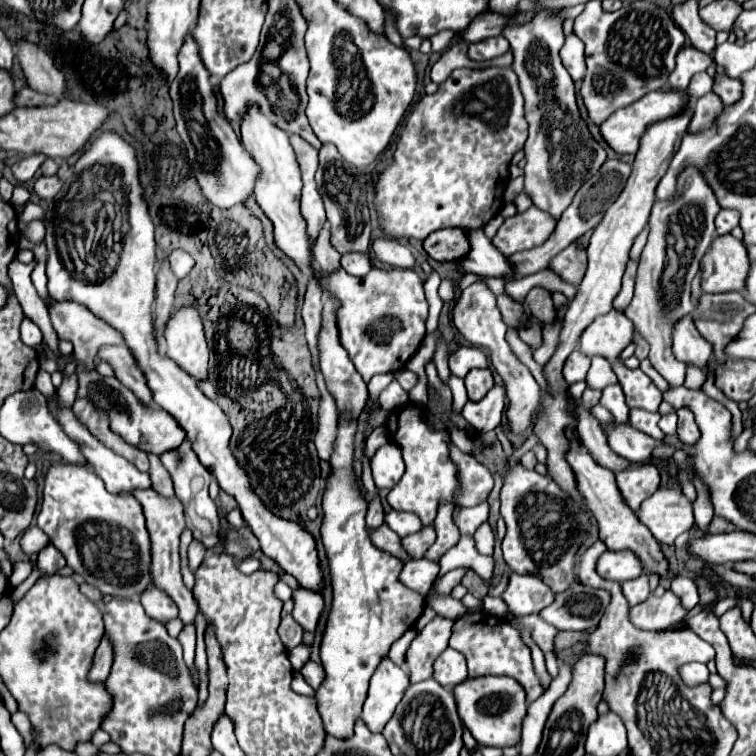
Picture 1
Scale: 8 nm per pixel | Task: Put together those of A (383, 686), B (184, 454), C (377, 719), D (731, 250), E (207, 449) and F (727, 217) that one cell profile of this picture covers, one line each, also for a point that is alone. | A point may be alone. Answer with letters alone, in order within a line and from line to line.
A C
B
D
E
F

